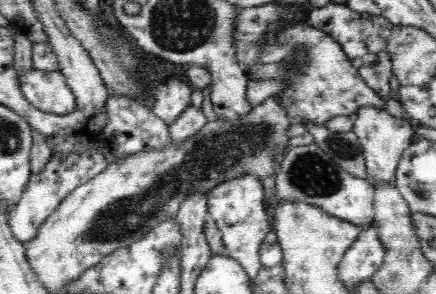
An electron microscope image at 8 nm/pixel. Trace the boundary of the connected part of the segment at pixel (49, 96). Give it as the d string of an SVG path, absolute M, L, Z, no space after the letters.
M41 71L18 73L20 90L30 105L41 112L64 116L75 112L76 99L70 83L61 71Z

